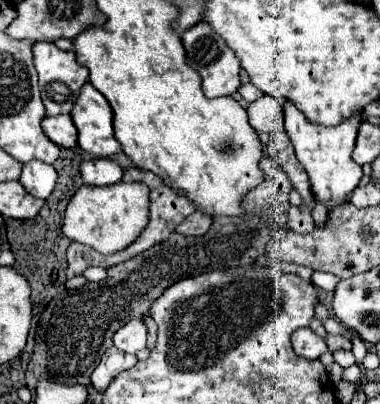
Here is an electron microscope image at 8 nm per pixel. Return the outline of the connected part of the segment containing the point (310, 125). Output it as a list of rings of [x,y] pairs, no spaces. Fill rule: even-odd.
[[[286,102],[284,110],[286,110],[286,134],[294,144],[300,164],[306,168],[310,176],[310,184],[316,200],[326,202],[330,208],[342,204],[346,196],[356,188],[358,180],[362,178],[362,168],[352,160],[356,132],[362,124],[362,116],[352,114],[348,120],[342,120],[342,124],[322,126],[302,116],[302,112],[292,102]]]

